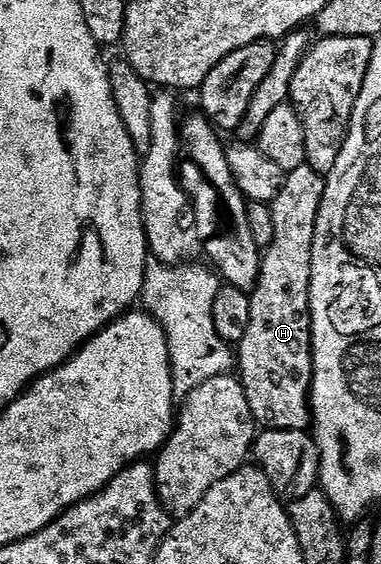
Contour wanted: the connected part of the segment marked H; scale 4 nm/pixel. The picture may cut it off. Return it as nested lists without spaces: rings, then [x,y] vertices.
[[[304,164],[296,170],[286,171],[283,184],[269,206],[271,243],[262,251],[259,278],[255,289],[250,291],[249,328],[237,344],[237,377],[245,388],[252,419],[263,430],[306,431],[311,419],[311,261],[317,212],[321,208],[324,192],[324,175]]]

